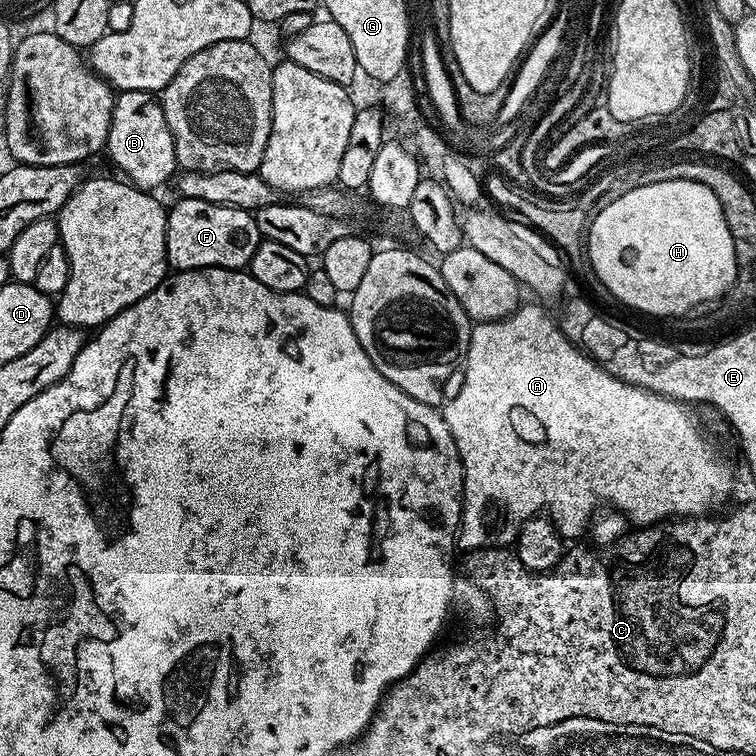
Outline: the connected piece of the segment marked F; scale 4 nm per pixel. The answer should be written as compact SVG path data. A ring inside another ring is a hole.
M180 198L177 201L173 208L167 209L166 250L168 263L173 269L247 269L262 239L253 213L238 210L234 206L214 206L214 202L205 200Z

